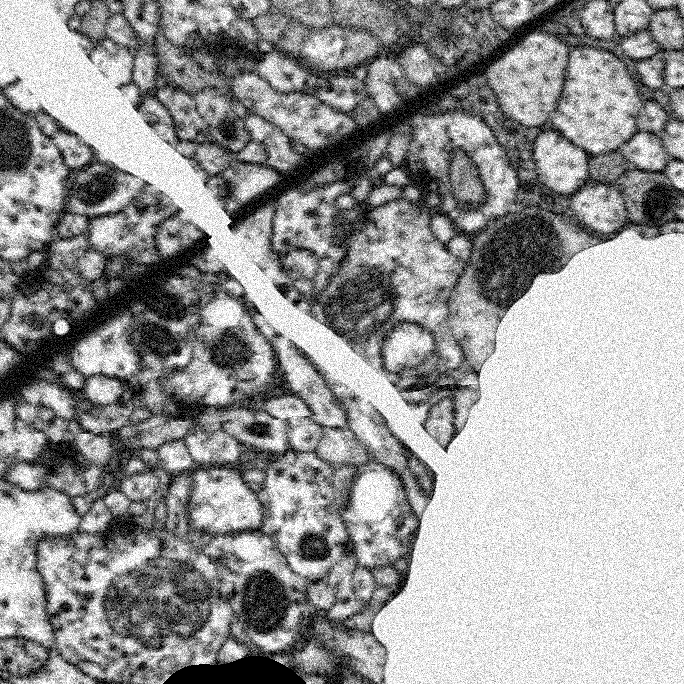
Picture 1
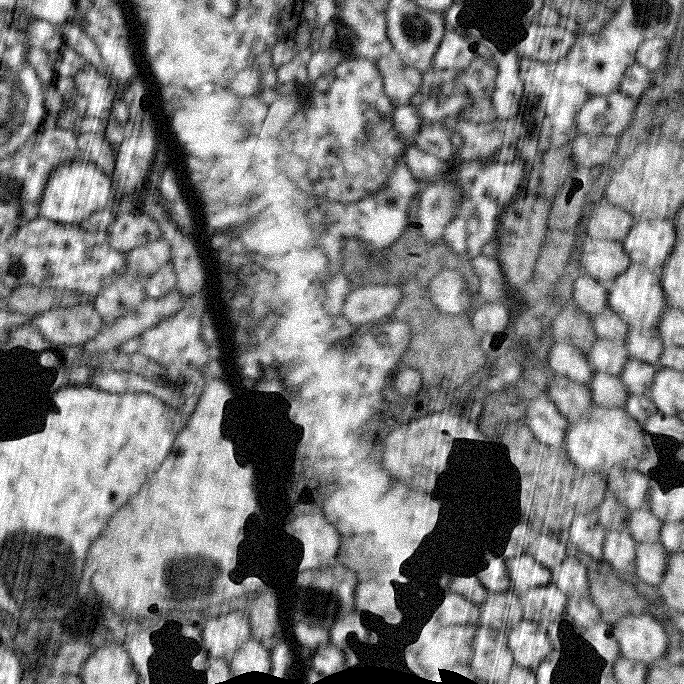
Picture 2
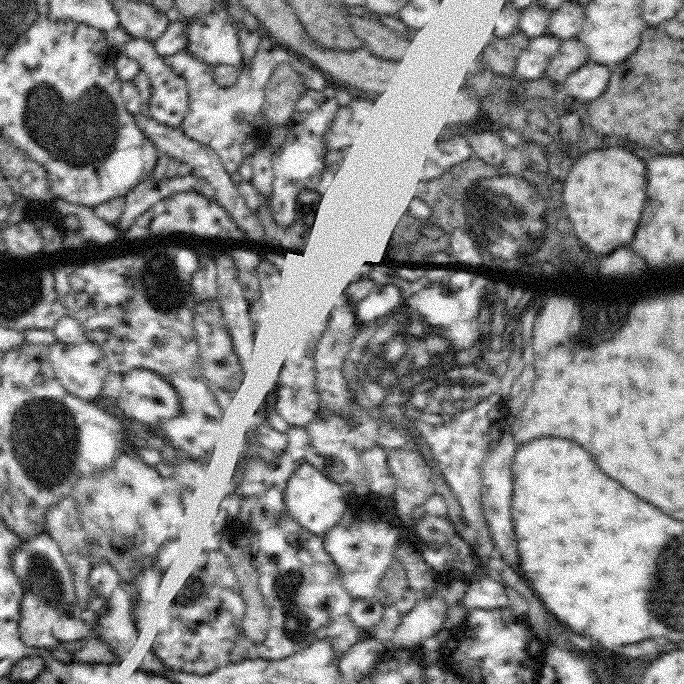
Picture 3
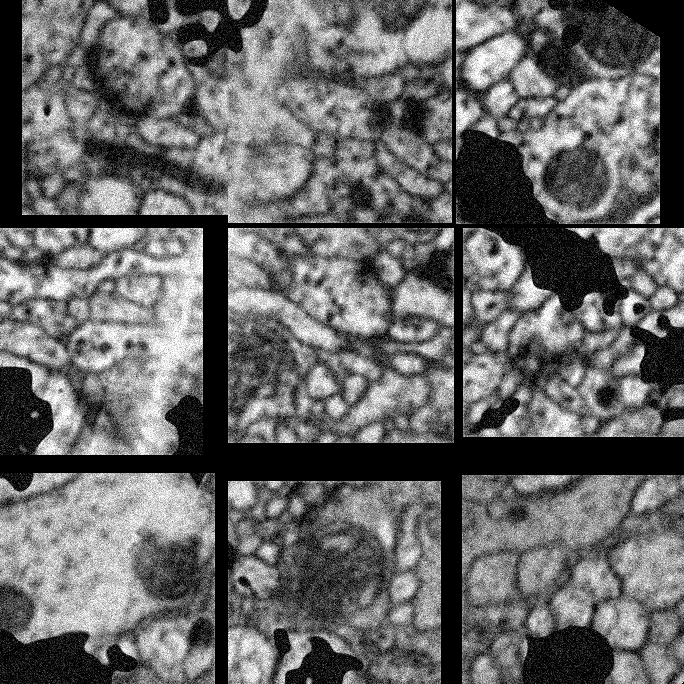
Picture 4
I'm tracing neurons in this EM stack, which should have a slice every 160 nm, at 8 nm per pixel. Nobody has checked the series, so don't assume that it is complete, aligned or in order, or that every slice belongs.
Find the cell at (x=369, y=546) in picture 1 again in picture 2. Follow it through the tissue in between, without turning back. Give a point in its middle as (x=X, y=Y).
(x=74, y=327)

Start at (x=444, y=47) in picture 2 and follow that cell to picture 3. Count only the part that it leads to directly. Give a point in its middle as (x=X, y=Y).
(x=168, y=101)

